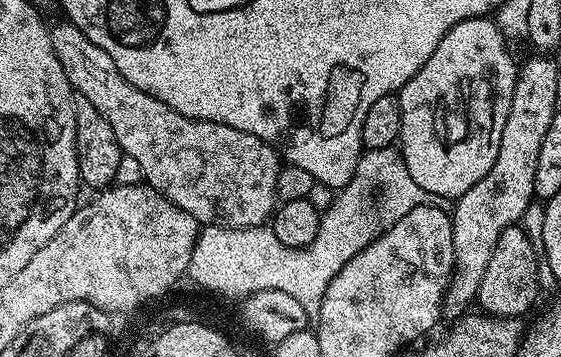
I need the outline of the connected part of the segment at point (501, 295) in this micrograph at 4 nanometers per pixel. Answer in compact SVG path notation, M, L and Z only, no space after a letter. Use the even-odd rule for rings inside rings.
M521 224L510 225L496 239L496 247L492 247L492 259L488 259L488 271L484 271L484 279L480 279L480 287L476 298L476 305L481 312L491 317L522 317L537 303L540 290L537 281L537 255L533 243Z

